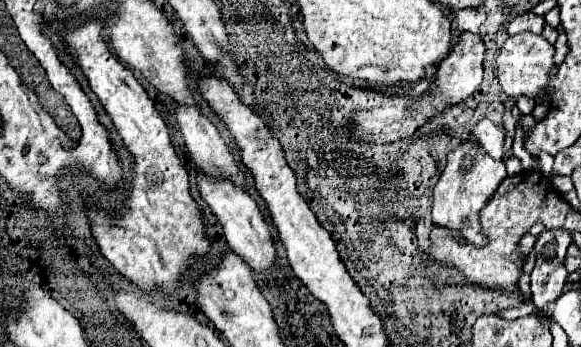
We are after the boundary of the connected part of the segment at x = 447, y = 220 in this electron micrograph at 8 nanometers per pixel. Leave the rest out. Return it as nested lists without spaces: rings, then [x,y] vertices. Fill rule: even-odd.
[[[473,139],[461,141],[447,155],[447,167],[443,169],[439,181],[433,189],[433,221],[441,227],[461,231],[461,237],[475,245],[485,245],[487,237],[481,233],[479,209],[491,199],[497,185],[505,177],[507,177],[507,169],[505,169],[503,161],[495,161],[493,157],[489,157],[483,151],[483,147]],[[463,161],[471,161],[471,167],[463,169]]]

